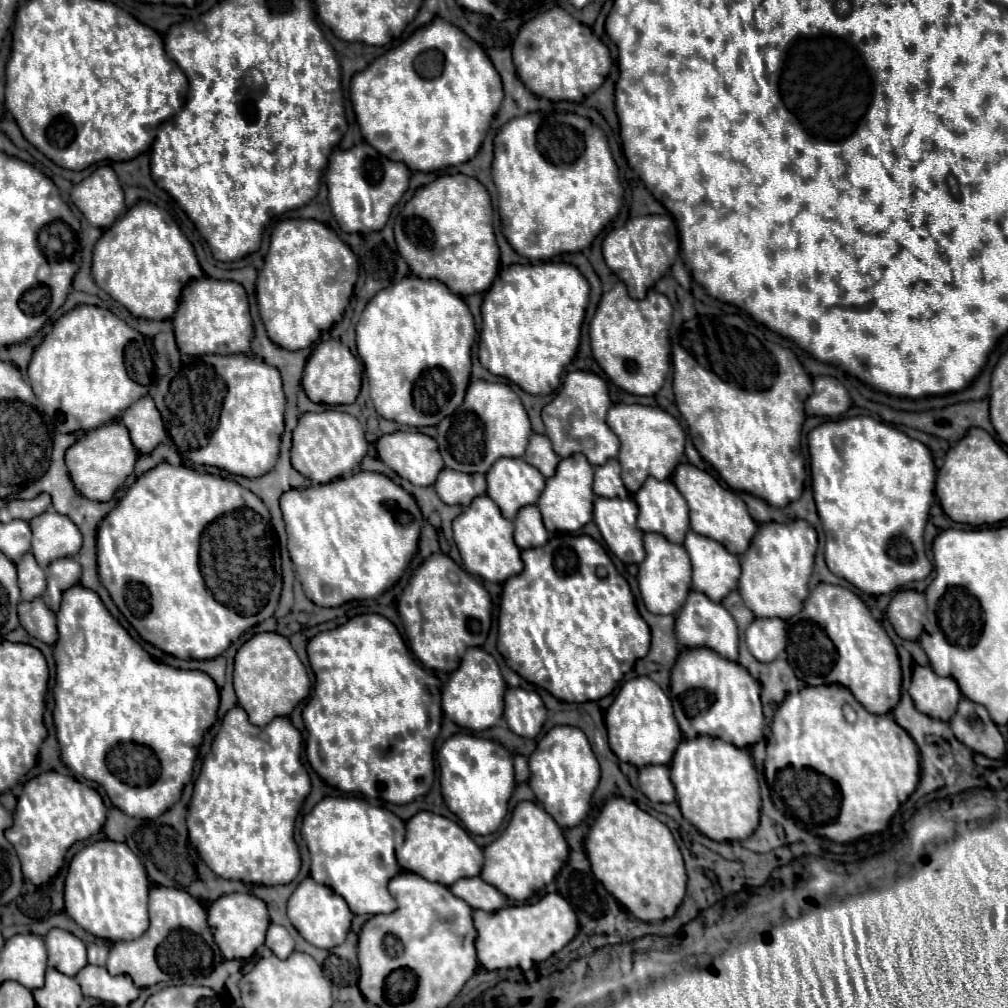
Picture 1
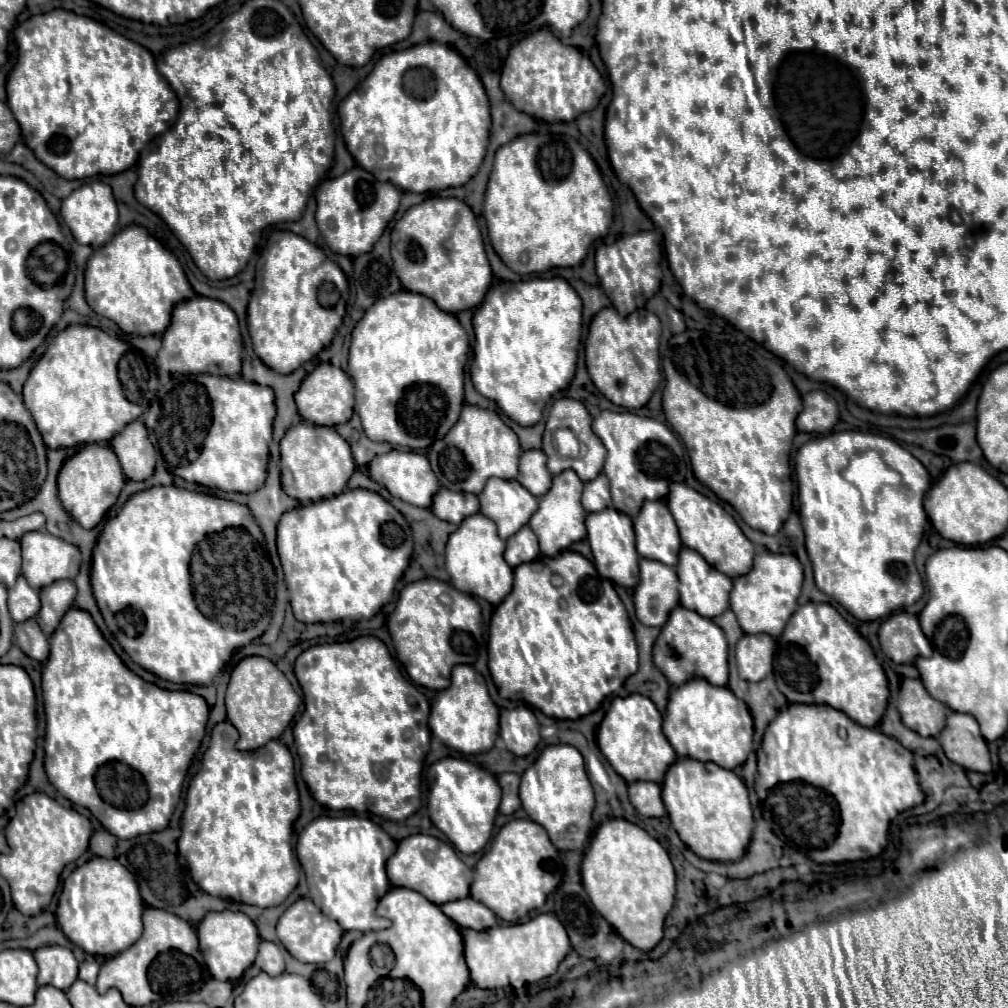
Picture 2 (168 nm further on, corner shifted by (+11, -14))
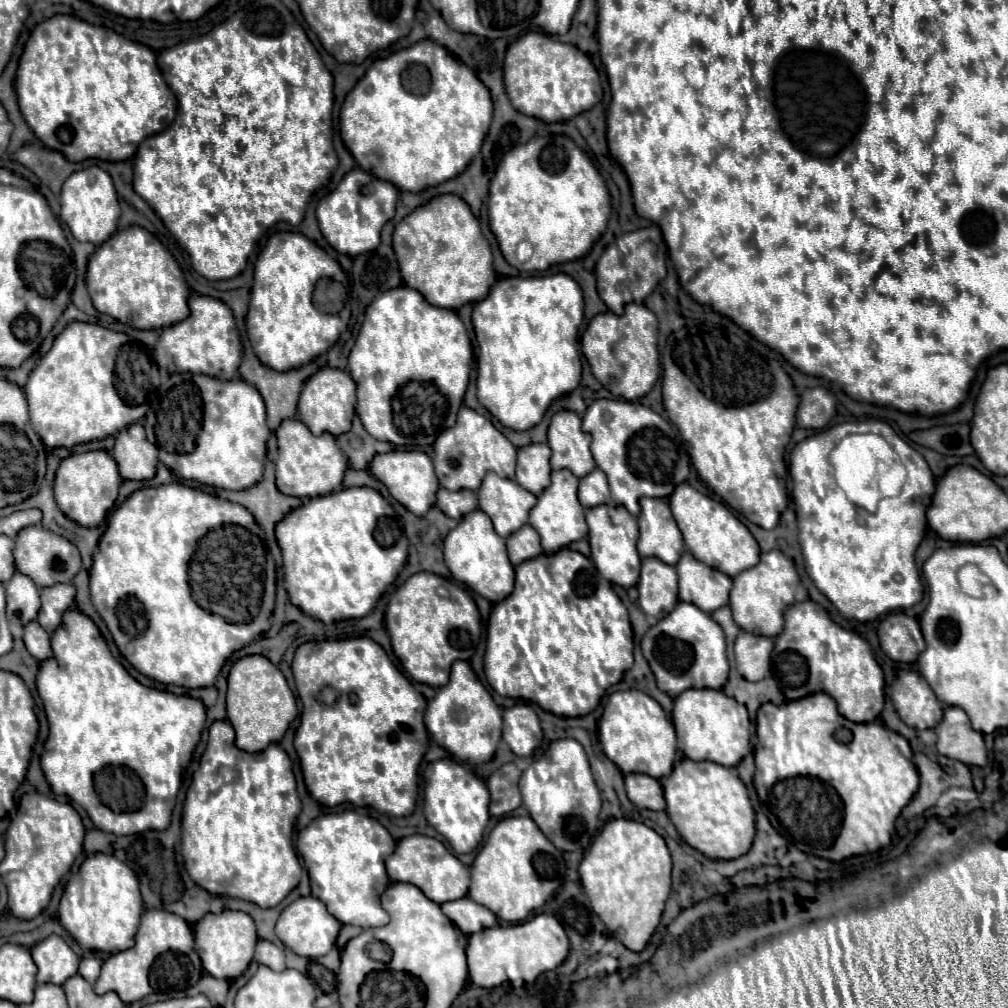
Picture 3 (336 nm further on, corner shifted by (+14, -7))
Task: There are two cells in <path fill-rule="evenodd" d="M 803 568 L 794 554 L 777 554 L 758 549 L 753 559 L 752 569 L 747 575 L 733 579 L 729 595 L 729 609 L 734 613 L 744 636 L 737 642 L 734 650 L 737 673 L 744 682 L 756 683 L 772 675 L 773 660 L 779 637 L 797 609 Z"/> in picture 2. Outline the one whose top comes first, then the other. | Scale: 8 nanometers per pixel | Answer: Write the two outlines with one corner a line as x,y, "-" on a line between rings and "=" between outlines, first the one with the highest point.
758,549
749,573
733,579
729,609
734,613
744,634
764,633
778,642
785,624
799,606
798,600
802,586
803,568
794,554
777,554
=
764,633
744,634
734,650
737,673
744,682
756,683
772,675
777,641

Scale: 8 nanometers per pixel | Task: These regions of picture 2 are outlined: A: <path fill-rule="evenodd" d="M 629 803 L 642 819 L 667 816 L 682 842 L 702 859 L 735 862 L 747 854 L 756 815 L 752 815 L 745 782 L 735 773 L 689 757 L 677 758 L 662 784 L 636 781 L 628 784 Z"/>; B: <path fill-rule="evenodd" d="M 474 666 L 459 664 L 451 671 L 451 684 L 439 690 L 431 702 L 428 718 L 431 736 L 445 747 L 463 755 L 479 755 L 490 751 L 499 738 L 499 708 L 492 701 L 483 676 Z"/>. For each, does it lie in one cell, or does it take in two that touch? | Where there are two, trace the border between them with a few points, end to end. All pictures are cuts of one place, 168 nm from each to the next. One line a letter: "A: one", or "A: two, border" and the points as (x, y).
A: two, border (661, 784), (661, 799), (667, 815)
B: one

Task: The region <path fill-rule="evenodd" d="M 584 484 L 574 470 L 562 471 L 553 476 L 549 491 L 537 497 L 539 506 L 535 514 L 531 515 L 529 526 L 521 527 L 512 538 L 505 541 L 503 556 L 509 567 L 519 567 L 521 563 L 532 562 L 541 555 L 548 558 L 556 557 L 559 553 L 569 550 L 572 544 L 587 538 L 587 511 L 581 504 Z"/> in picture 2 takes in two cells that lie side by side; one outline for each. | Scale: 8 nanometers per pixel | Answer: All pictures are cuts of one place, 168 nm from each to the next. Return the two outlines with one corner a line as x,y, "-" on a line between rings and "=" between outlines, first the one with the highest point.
574,470
562,471
553,476
549,491
545,492
545,495
537,497
539,506
535,514
531,515
529,526
539,541
541,555
548,558
556,557
559,553
569,550
572,544
587,538
585,526
587,511
581,504
584,484
=
530,526
521,527
512,538
505,541
503,556
509,567
513,568
541,556
539,541

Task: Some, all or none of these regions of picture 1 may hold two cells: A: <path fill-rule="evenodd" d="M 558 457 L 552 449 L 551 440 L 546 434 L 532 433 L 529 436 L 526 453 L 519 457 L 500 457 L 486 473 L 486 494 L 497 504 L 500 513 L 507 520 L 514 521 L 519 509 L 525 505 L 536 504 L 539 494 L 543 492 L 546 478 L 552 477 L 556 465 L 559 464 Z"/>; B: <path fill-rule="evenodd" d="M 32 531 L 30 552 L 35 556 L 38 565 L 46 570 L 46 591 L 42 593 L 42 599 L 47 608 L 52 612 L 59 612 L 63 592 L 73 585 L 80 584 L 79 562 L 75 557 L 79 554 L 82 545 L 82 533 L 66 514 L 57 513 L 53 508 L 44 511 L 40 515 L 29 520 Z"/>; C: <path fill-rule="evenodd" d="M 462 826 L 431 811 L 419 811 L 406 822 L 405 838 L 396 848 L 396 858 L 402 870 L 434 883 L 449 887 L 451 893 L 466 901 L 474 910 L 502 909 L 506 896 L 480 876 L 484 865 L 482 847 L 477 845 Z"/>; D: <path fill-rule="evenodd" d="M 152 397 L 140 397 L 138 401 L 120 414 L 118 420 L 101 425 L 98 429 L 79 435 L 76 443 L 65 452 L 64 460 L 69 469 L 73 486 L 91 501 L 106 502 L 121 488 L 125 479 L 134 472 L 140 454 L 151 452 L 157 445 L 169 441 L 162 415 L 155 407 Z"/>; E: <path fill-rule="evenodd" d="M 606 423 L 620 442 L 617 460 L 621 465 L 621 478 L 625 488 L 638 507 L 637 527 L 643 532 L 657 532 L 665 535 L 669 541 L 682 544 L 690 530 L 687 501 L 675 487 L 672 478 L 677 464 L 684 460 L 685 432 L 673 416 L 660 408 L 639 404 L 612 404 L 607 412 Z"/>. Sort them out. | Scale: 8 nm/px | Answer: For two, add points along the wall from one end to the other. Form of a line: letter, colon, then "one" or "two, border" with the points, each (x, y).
A: two, border (522, 457), (525, 461), (532, 464), (545, 478)
B: two, border (74, 558), (72, 556), (61, 556), (53, 560), (46, 569)
C: two, border (479, 876), (459, 878), (449, 887)
D: two, border (118, 419), (126, 426), (131, 443), (139, 454)
E: two, border (670, 479), (649, 476), (631, 495)

